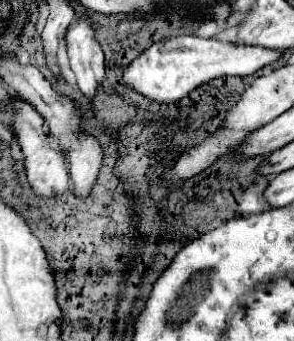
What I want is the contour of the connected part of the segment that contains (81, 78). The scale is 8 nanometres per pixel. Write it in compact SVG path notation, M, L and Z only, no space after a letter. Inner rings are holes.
M81 16L75 26L65 34L69 48L71 70L75 72L77 86L85 94L85 98L93 98L95 86L105 76L105 54L101 44L95 38L95 30L87 16Z

